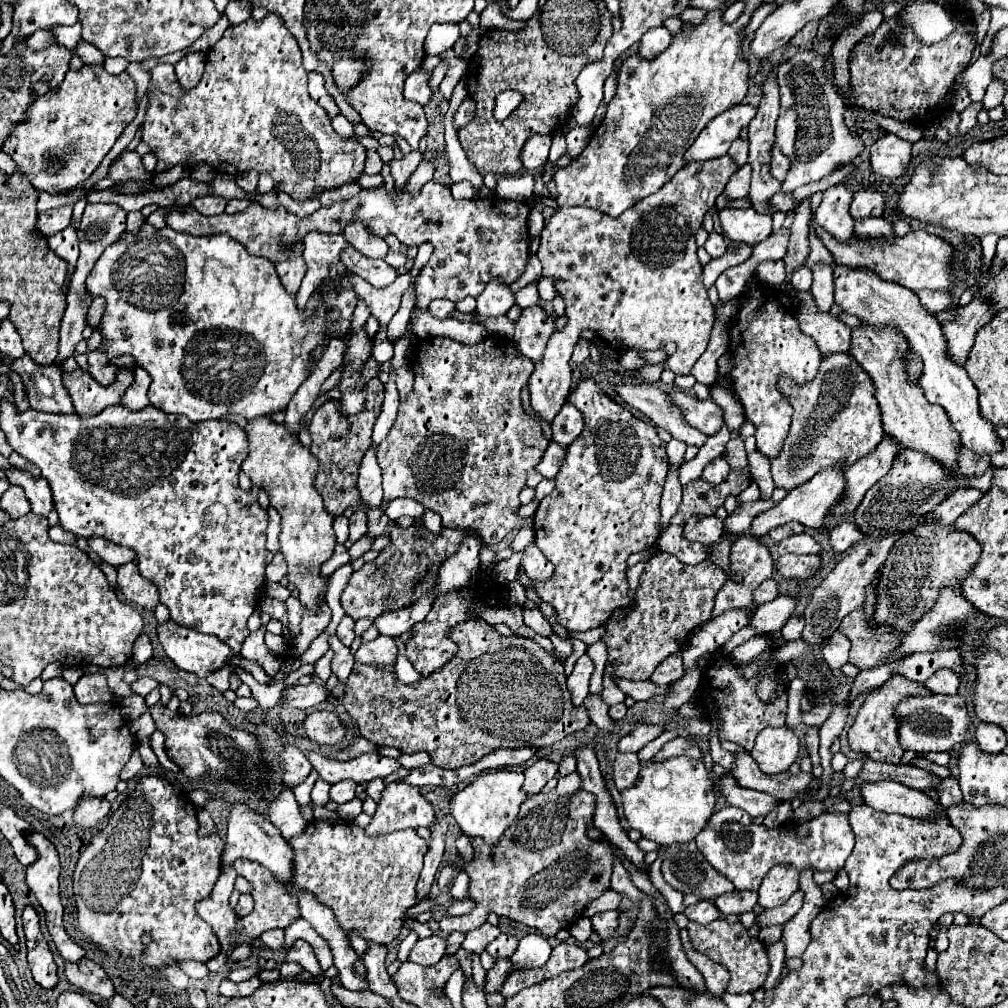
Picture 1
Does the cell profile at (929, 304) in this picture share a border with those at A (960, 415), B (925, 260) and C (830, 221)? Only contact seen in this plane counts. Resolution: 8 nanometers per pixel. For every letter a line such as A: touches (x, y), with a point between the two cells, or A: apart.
A: touches (922, 304)
B: touches (932, 289)
C: apart

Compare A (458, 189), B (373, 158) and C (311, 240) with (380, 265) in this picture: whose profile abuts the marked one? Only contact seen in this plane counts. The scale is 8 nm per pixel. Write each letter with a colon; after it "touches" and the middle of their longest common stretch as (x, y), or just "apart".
A: apart
B: apart
C: touches (341, 252)

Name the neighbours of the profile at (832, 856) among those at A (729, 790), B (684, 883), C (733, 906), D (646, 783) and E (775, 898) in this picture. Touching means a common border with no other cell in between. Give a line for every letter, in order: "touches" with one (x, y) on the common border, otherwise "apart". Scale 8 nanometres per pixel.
A: touches (742, 809)
B: touches (713, 866)
C: touches (746, 889)
D: touches (704, 826)
E: touches (774, 866)

